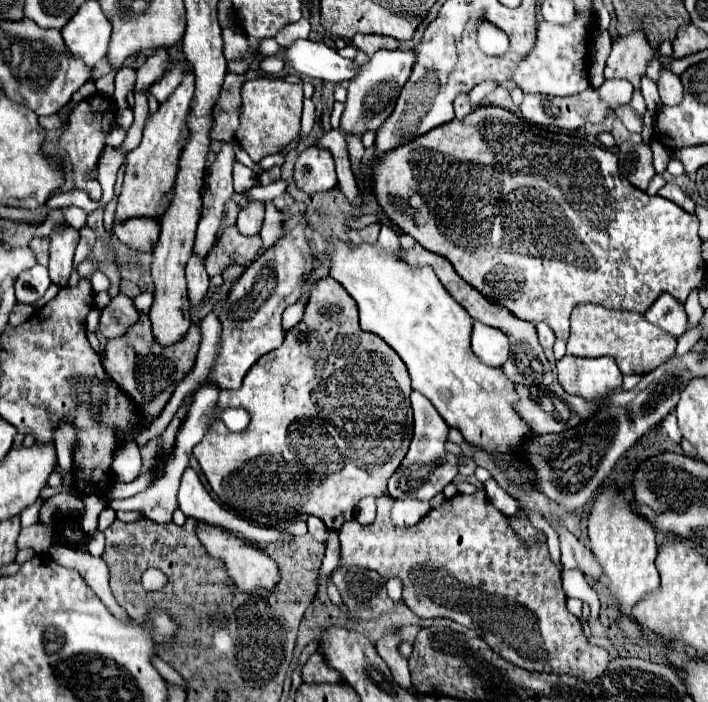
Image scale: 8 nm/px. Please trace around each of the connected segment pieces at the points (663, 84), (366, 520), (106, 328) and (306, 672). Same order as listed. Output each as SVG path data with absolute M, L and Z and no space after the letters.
M667 68L661 70L661 80L659 80L659 96L661 96L661 102L665 106L675 106L683 100L683 86L681 86L681 80L669 72Z
M363 498L357 506L357 512L355 512L355 520L363 526L371 524L375 520L375 500L373 498Z
M119 294L109 302L109 314L103 312L101 316L101 332L107 338L125 336L127 330L139 320L139 314L133 306L133 300Z
M315 652L309 656L309 660L301 668L301 678L305 684L325 684L325 682L341 682L341 674L333 672L327 664L321 652Z

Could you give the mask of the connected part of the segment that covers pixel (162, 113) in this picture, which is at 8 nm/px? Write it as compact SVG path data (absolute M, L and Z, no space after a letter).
M189 72L185 80L177 86L177 90L161 102L159 110L147 118L147 124L143 128L143 140L141 144L129 152L127 156L127 166L125 166L125 178L123 178L123 188L119 194L119 204L115 218L117 220L129 220L133 216L137 218L155 218L161 216L161 212L167 208L167 194L175 184L175 172L179 164L179 154L187 142L187 114L189 114L189 104L193 98L193 88L195 88L195 76Z

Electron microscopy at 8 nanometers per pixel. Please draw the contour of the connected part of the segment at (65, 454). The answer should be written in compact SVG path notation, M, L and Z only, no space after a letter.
M61 422L57 426L57 432L53 432L53 440L55 440L55 448L57 448L59 466L71 468L75 446L77 446L77 430L71 424Z

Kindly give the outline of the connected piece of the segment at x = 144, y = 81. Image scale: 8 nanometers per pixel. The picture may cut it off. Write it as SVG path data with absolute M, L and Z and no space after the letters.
M167 48L155 50L155 54L137 68L137 78L135 78L135 92L147 92L165 72L167 68Z

